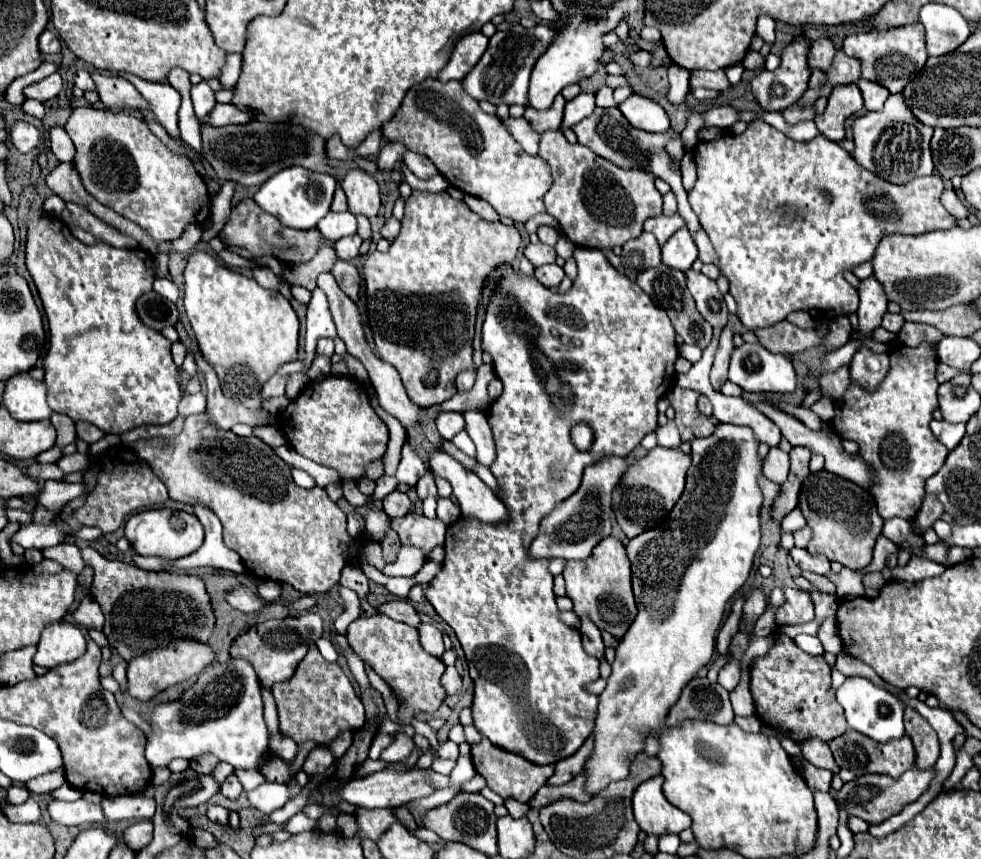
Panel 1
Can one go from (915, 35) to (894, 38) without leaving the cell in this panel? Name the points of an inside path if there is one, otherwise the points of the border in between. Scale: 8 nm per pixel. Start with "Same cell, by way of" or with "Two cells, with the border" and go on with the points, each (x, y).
Same cell, by way of (905, 35)

